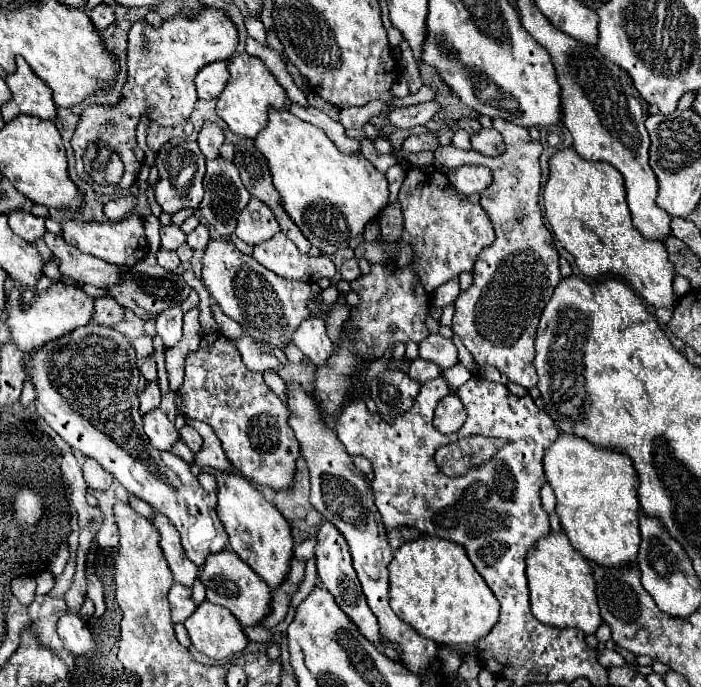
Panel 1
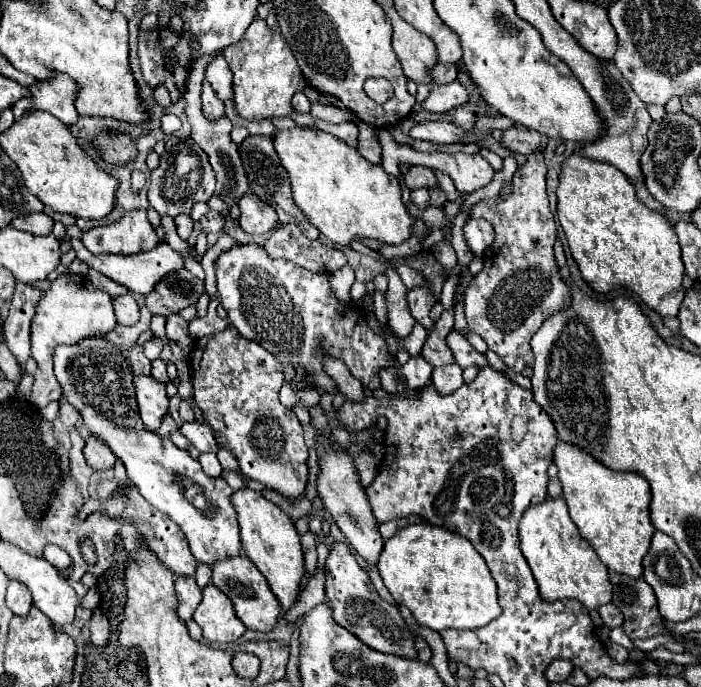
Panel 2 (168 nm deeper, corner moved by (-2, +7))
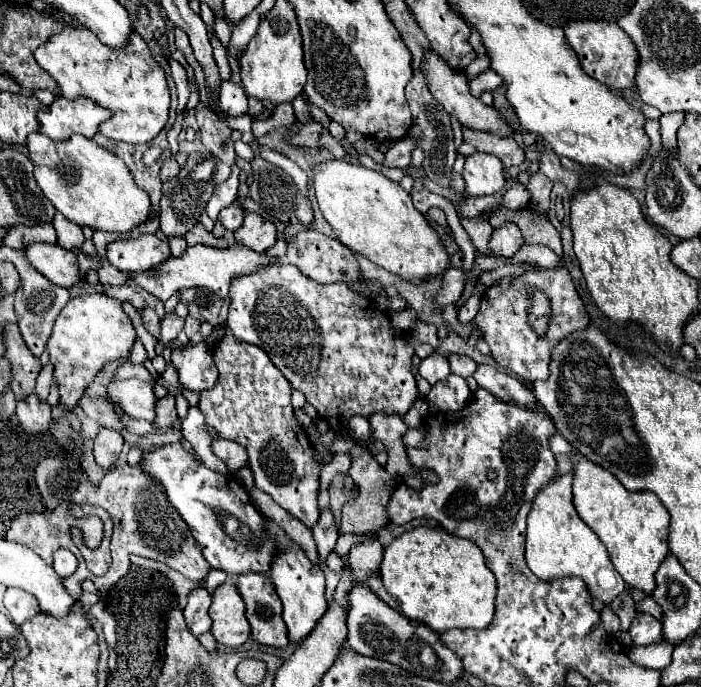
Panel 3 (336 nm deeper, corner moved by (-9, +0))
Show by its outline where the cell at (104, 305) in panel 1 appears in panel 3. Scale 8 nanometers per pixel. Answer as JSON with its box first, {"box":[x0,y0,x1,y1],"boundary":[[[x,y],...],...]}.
{"box":[139,307,159,339],"boundary":[[[143,307],[143,309],[139,309],[139,315],[141,315],[141,321],[143,321],[145,329],[147,329],[153,337],[159,339],[159,317],[157,317],[157,313],[155,313],[151,307]]]}

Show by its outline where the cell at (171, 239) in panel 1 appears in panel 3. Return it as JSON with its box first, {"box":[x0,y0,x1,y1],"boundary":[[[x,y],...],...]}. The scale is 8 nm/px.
{"box":[185,223,217,247],"boundary":[[[197,223],[191,231],[187,231],[185,241],[187,241],[187,245],[197,245],[197,243],[205,243],[205,245],[213,245],[213,247],[217,245],[217,239],[213,239],[213,235],[209,231],[205,231],[201,223]]]}

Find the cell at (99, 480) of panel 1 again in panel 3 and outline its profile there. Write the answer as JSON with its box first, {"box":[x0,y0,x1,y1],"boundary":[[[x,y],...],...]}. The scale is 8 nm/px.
{"box":[95,429,123,471],"boundary":[[[101,429],[95,437],[95,461],[99,467],[103,467],[105,471],[109,471],[123,447],[123,437],[119,431],[113,429]]]}

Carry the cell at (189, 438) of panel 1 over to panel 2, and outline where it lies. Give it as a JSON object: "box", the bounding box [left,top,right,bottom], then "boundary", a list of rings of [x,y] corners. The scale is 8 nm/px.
{"box":[180,422,220,452],"boundary":[[[184,422],[180,426],[180,434],[186,436],[200,452],[218,452],[220,446],[212,434],[212,428],[200,422]]]}

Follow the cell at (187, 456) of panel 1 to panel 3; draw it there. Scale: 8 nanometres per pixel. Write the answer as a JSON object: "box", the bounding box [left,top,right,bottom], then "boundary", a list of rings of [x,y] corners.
{"box":[155,395,177,429],"boundary":[[[167,395],[163,399],[157,401],[157,417],[155,417],[155,425],[161,429],[169,429],[175,425],[177,421],[177,411],[175,411],[175,397]]]}

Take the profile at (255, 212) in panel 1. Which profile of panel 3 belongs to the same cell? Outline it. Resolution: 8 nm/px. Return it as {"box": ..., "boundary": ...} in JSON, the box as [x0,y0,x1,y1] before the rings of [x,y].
{"box":[235,213,277,251],"boundary":[[[247,213],[243,225],[235,231],[235,241],[241,241],[253,251],[265,251],[277,241],[277,227],[259,213]]]}

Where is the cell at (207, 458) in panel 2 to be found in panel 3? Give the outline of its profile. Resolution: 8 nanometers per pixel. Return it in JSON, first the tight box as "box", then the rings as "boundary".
{"box":[183,407,227,475],"boundary":[[[189,407],[189,413],[187,417],[183,419],[183,437],[193,445],[197,457],[201,459],[201,463],[217,473],[223,473],[227,475],[227,467],[225,463],[221,463],[221,459],[217,459],[213,453],[211,453],[211,437],[209,433],[205,431],[205,419],[199,411],[199,407]]]}

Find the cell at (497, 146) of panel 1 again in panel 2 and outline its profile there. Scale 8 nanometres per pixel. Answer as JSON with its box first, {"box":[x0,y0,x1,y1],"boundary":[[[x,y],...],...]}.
{"box":[500,128,548,154],"boundary":[[[508,128],[504,132],[504,138],[500,140],[500,144],[504,148],[508,148],[510,152],[518,152],[518,154],[534,154],[534,152],[544,152],[548,138],[542,136],[540,132],[534,130],[520,130],[520,128]]]}

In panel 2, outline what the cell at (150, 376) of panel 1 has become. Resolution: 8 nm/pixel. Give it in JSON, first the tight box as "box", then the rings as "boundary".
{"box":[144,336,162,360],"boundary":[[[152,336],[146,344],[144,344],[144,354],[146,354],[146,358],[150,358],[150,360],[156,360],[156,358],[160,358],[160,352],[162,352],[162,340],[158,338],[158,336]]]}

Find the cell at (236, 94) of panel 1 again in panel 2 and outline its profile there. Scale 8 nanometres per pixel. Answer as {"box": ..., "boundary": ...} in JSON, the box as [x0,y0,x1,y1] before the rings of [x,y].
{"box":[224,18,356,147],"boundary":[[[254,18],[252,24],[246,30],[246,36],[238,44],[230,44],[224,48],[224,58],[234,74],[234,104],[240,116],[248,120],[260,120],[260,118],[272,118],[272,116],[290,116],[300,126],[304,124],[316,124],[320,130],[331,133],[352,147],[356,147],[356,124],[346,122],[341,124],[326,124],[310,114],[296,114],[292,110],[292,96],[296,92],[304,92],[306,80],[296,64],[296,58],[286,44],[280,30],[268,28],[266,20]]]}

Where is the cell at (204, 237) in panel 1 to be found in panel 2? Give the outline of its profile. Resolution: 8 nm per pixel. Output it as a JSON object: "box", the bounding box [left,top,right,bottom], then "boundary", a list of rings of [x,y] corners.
{"box":[200,210,224,234],"boundary":[[[210,210],[206,216],[202,216],[200,224],[202,224],[202,230],[206,234],[220,232],[224,228],[224,214],[222,212],[216,212],[216,210]]]}

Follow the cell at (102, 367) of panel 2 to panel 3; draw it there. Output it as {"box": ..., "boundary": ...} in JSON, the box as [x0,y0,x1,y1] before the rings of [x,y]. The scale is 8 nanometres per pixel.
{"box":[141,443,275,575],"boundary":[[[181,443],[149,449],[141,459],[141,469],[163,487],[169,503],[187,523],[195,541],[203,549],[205,561],[213,569],[221,569],[235,575],[247,571],[269,571],[275,547],[263,531],[261,513],[255,509],[249,493],[243,489],[243,485],[237,483],[235,477],[227,477],[207,469],[201,461],[187,453]]]}

